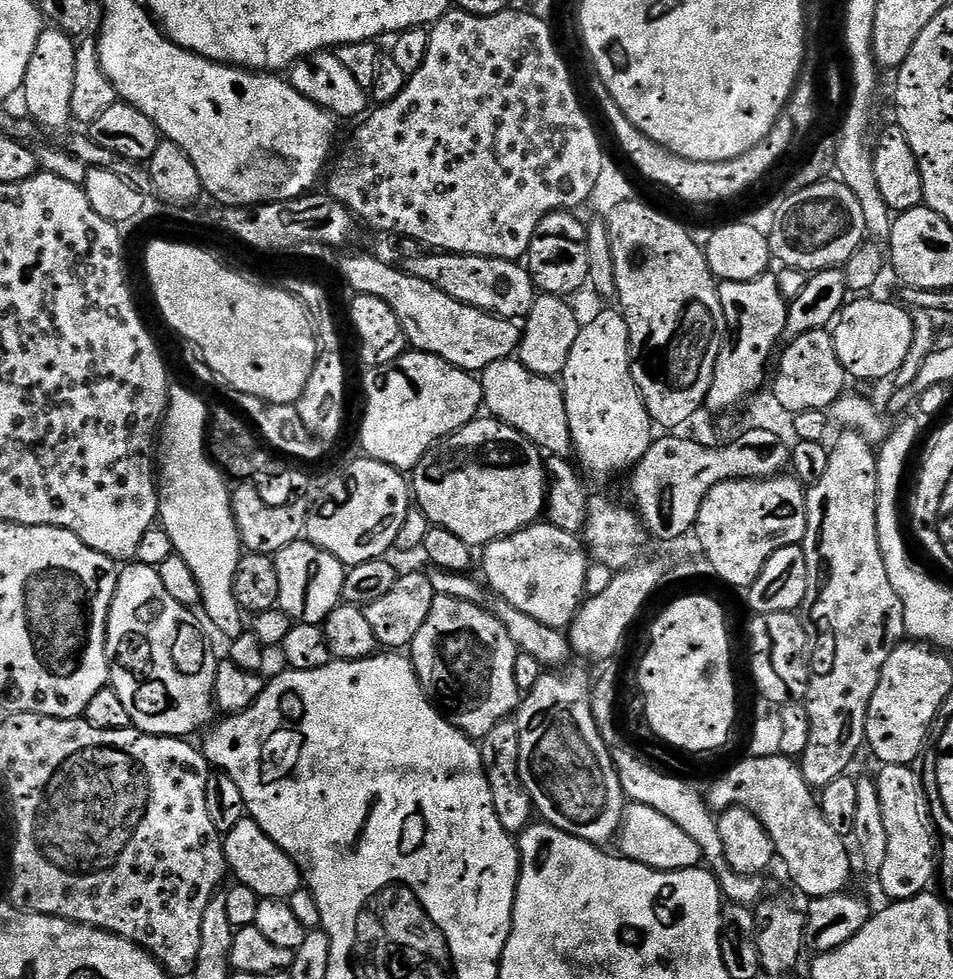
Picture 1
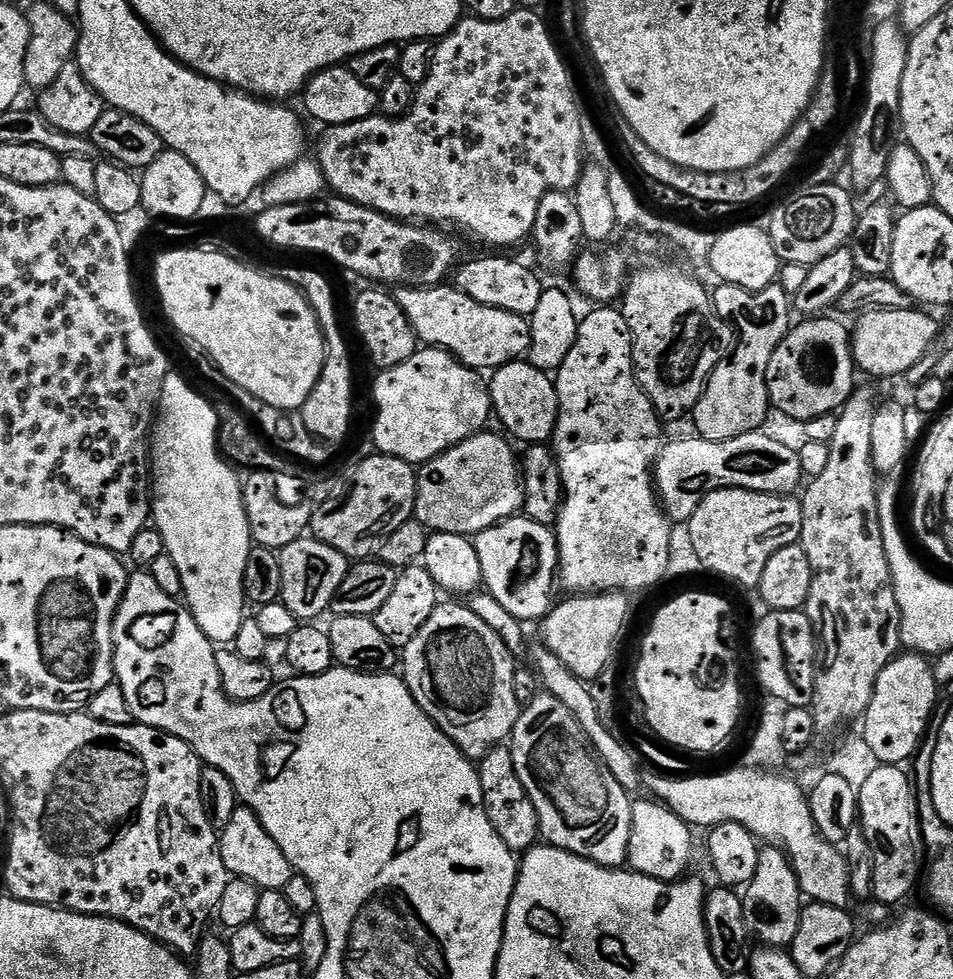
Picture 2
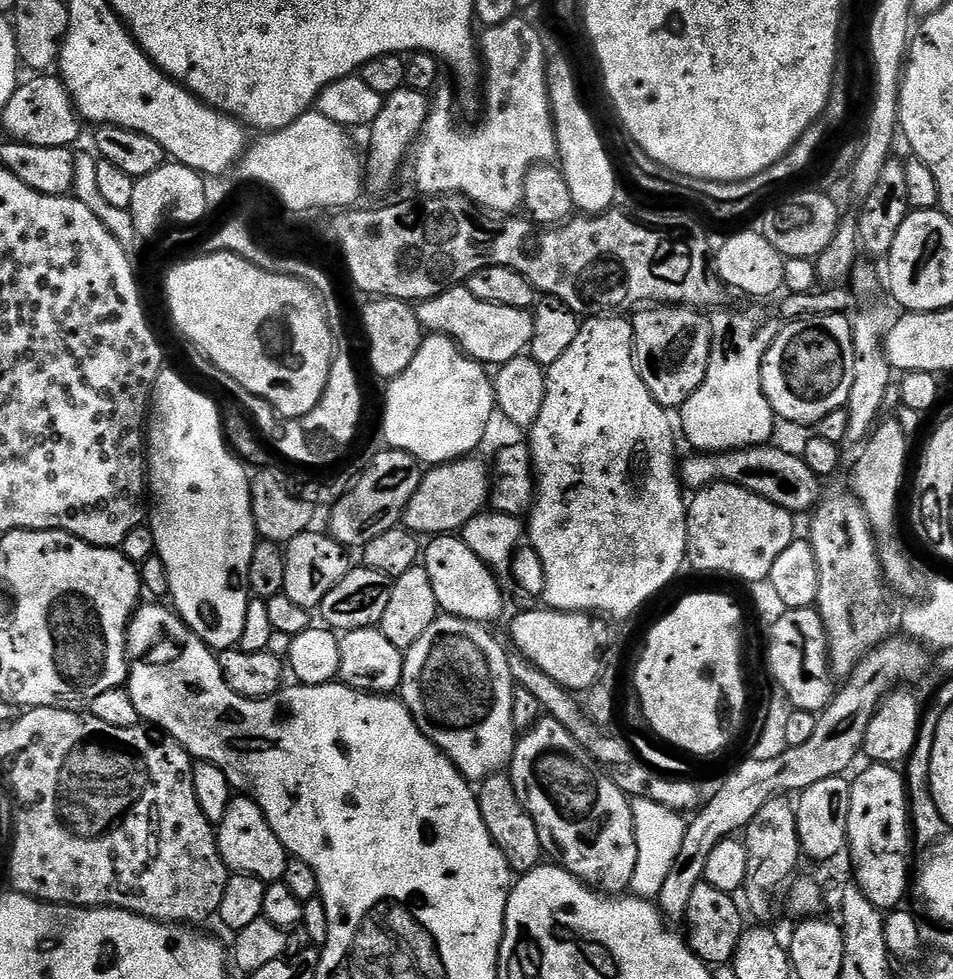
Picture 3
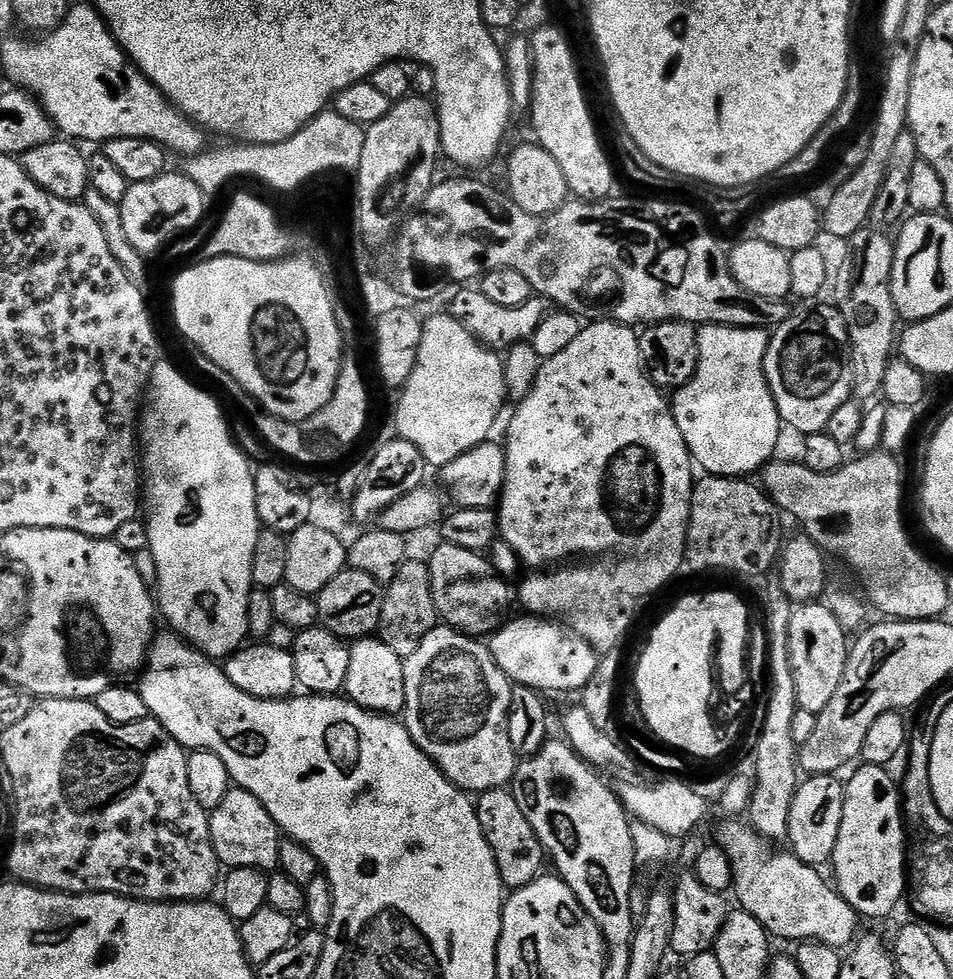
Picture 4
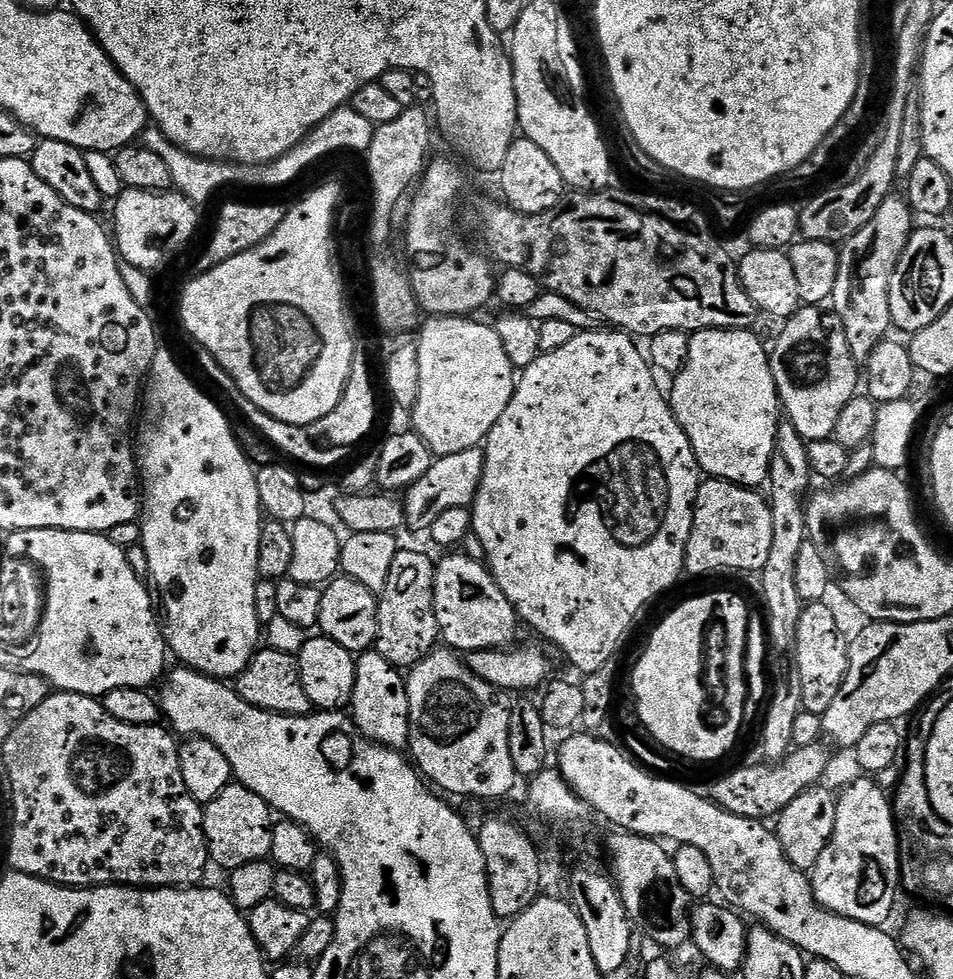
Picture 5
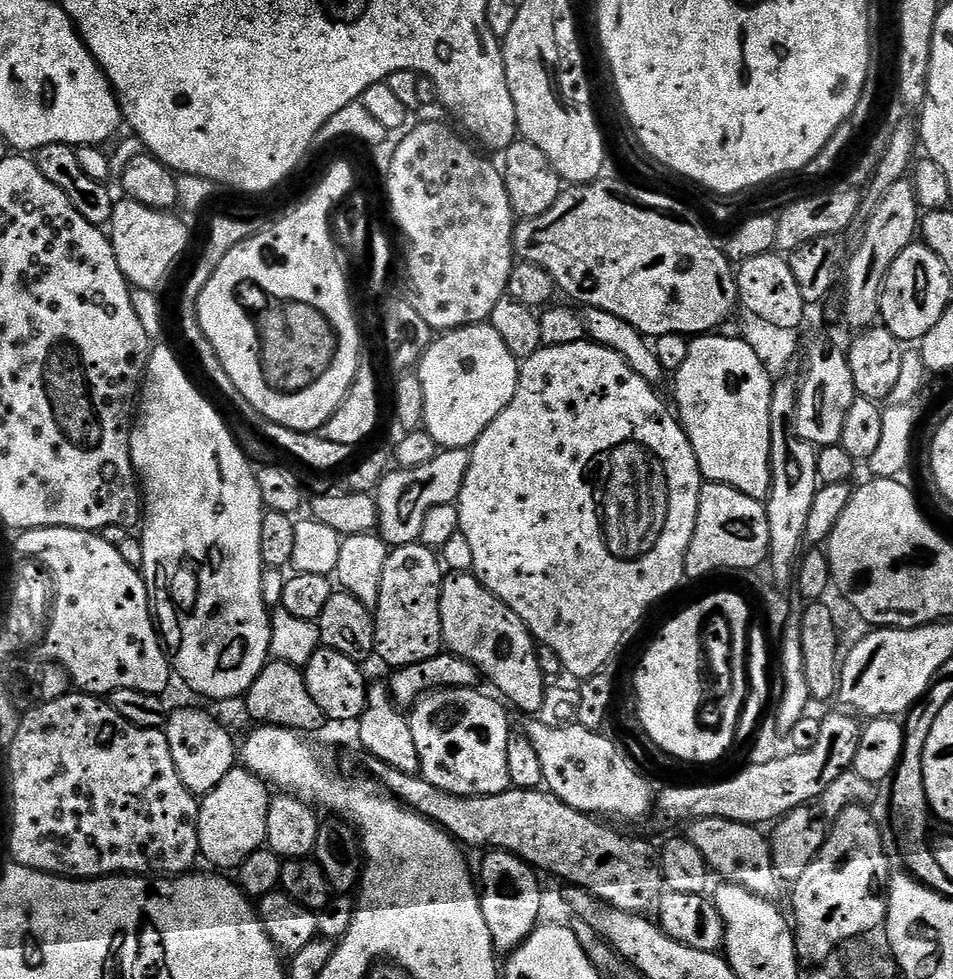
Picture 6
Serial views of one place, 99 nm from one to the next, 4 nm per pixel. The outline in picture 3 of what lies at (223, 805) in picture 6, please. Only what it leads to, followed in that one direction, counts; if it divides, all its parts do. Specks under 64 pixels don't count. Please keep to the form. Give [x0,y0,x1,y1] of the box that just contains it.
[216,794,290,882]

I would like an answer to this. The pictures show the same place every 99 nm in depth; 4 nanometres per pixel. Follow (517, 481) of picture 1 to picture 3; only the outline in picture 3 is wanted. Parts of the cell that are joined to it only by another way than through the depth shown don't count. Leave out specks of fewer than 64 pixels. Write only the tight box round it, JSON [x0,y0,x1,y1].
[406,458,492,538]

